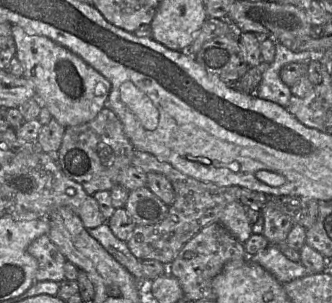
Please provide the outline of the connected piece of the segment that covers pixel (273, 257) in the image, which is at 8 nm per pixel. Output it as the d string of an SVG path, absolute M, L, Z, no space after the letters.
M269 245L248 257L272 274L281 284L309 275L301 261L289 260L275 245Z

